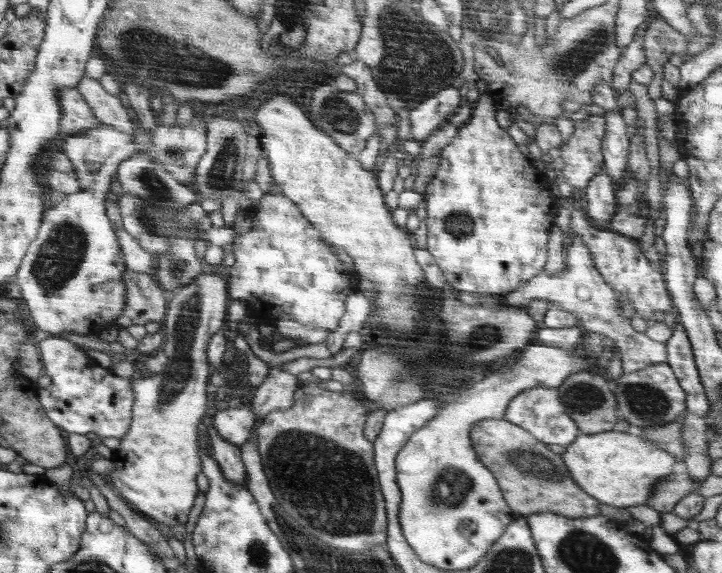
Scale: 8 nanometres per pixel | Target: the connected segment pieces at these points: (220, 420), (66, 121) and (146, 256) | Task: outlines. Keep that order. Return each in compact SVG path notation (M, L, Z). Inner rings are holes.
M242 404L238 408L229 408L214 414L212 428L218 436L226 438L226 442L240 446L250 438L257 417L248 404Z
M68 88L60 92L60 104L63 105L62 127L63 133L80 134L84 130L98 128L102 121L98 120L86 99L76 88Z
M122 226L116 228L116 235L127 269L156 278L154 275L157 272L157 268L153 261L154 255L145 252L140 247L140 244Z

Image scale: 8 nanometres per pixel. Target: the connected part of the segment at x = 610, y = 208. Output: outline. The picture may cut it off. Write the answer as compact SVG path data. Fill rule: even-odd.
M600 168L600 172L586 187L586 216L590 225L600 229L609 229L610 222L617 212L615 192L612 189L612 180L606 172L606 168Z

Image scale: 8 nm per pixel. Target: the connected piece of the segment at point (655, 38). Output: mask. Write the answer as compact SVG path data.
M652 14L650 23L642 35L642 50L646 54L646 64L654 69L654 76L647 85L648 95L654 99L662 96L664 68L668 67L668 59L672 54L678 54L683 60L688 60L686 36L672 28L660 16Z

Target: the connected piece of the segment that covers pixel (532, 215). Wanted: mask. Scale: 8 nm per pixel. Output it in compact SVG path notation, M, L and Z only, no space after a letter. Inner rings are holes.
M482 95L473 105L471 117L460 128L457 128L457 134L447 145L443 145L440 152L440 161L438 169L436 170L433 178L429 181L426 191L423 196L426 200L426 211L428 218L424 221L428 227L428 244L426 250L434 257L436 264L444 273L448 285L452 286L453 293L468 292L478 295L492 295L499 294L505 295L506 293L514 292L524 280L534 279L544 268L546 262L546 246L548 243L548 230L554 224L554 218L558 214L558 204L550 192L550 184L544 171L538 170L524 154L520 154L518 146L512 142L512 136L509 132L504 132L496 120L494 120L494 104L492 98L488 95Z

